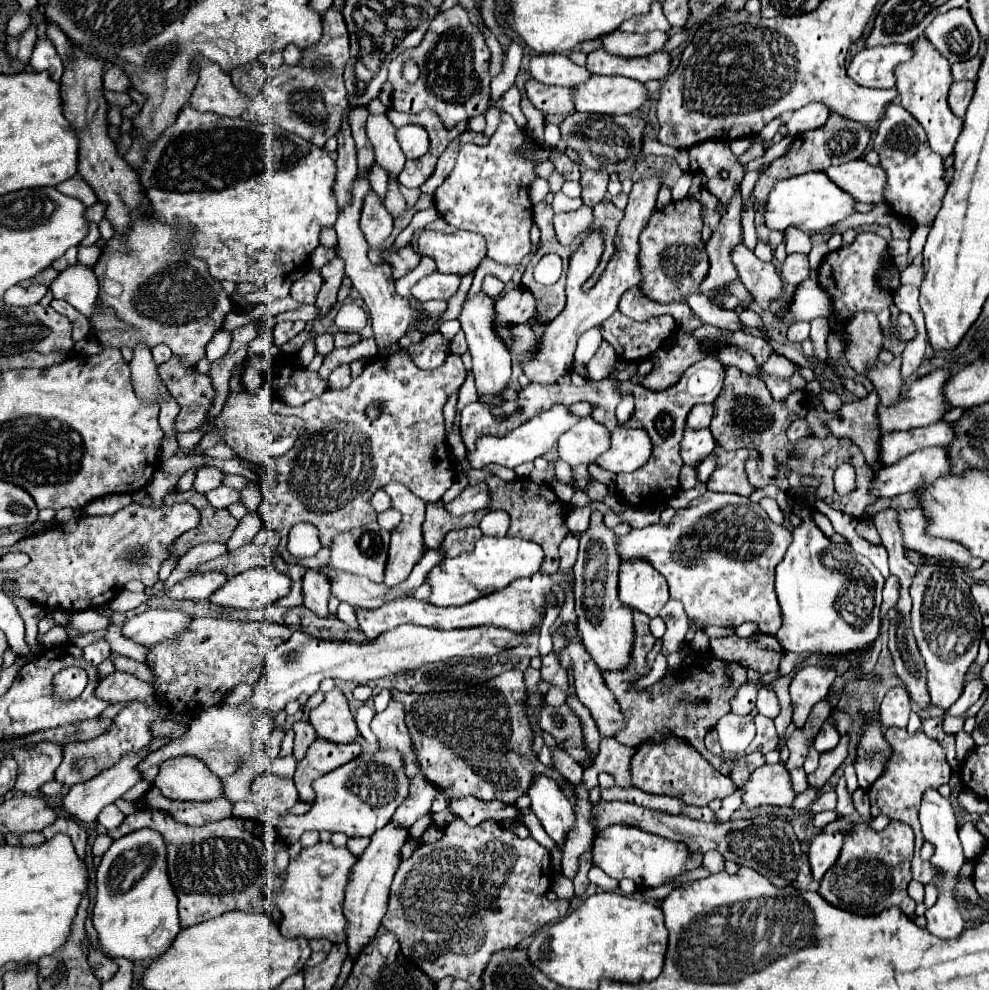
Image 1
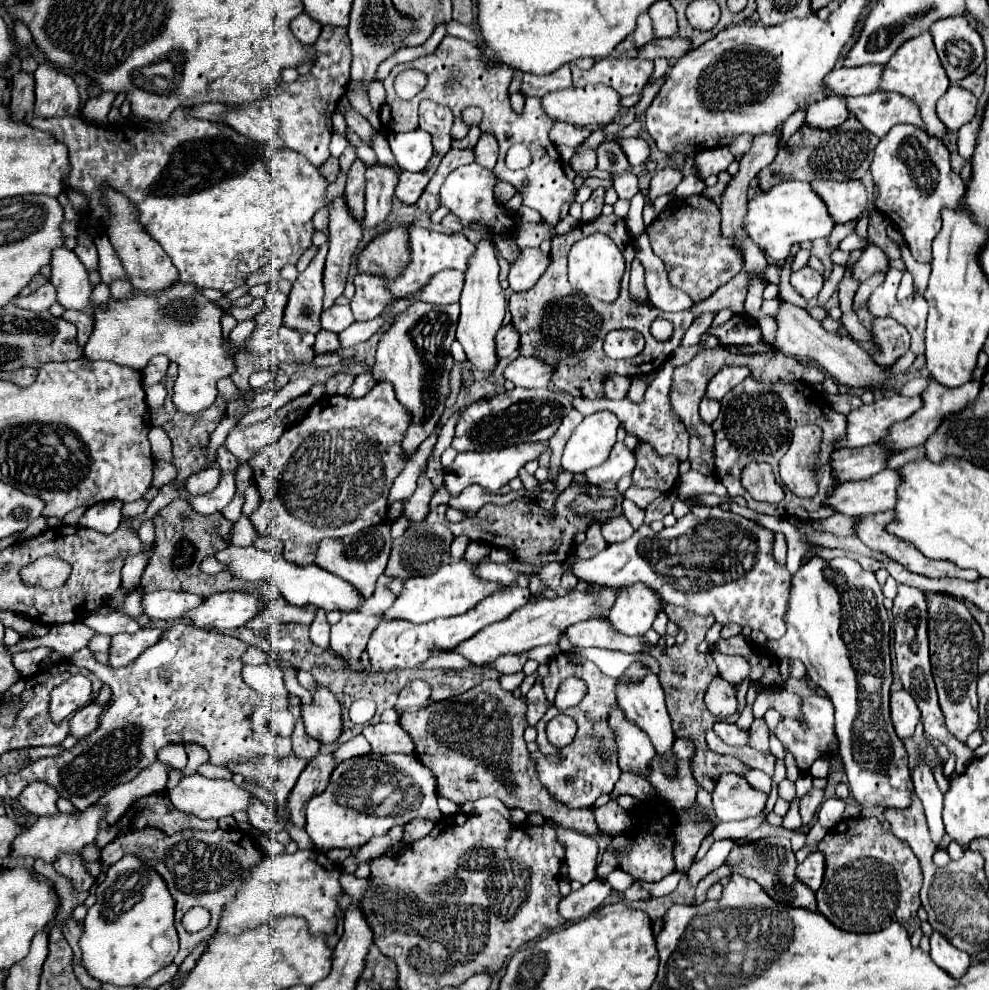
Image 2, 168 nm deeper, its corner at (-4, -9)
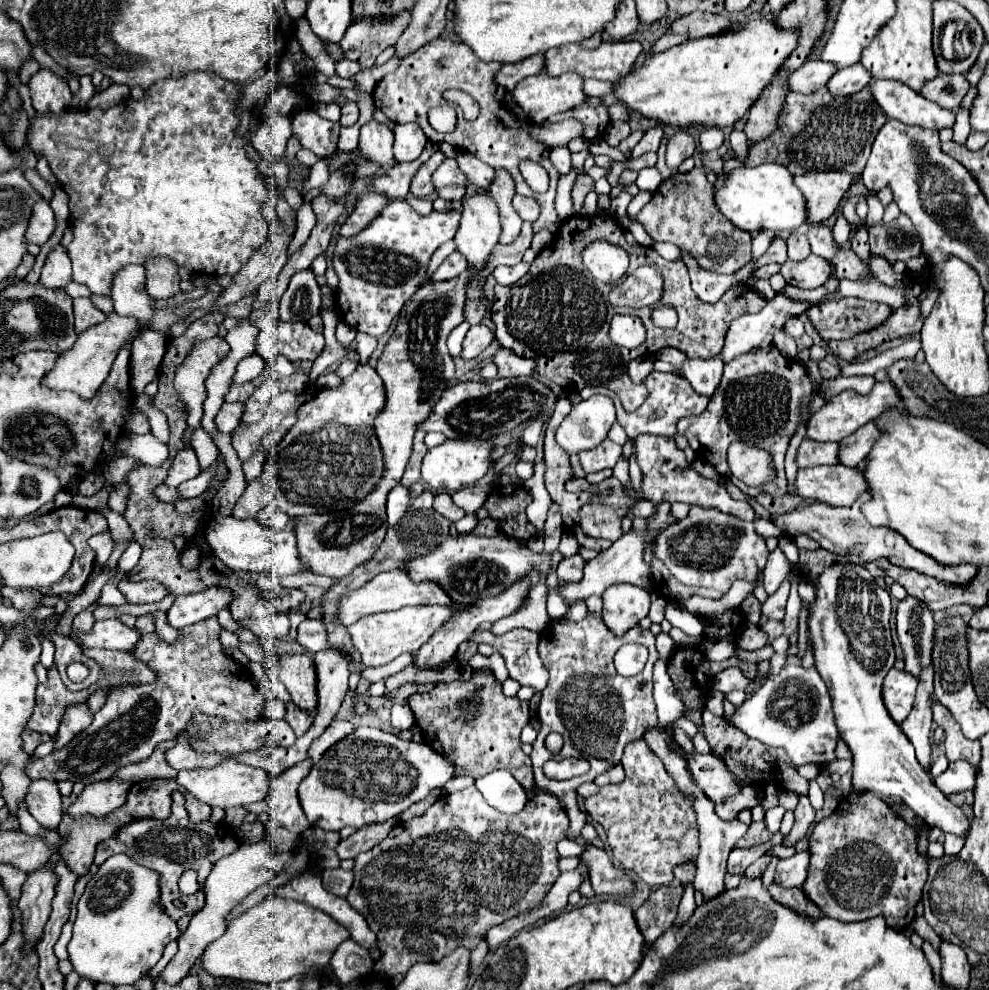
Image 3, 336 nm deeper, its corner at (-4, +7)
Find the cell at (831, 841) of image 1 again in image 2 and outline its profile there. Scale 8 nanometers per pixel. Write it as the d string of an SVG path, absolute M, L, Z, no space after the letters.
M812 852L802 864L796 868L796 878L806 884L812 892L816 892L822 884L822 872L824 872L824 860L820 852Z

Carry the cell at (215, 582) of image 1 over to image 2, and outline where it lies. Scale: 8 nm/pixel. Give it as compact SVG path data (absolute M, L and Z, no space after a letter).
M154 590L144 594L142 598L142 610L148 618L154 620L176 620L182 618L184 612L196 608L202 604L200 596L188 594L188 592L166 592L166 590Z

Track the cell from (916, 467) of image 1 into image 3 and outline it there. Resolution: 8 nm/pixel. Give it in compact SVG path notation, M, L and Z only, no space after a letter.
M814 466L798 470L796 494L830 506L850 506L858 494L870 490L862 468Z

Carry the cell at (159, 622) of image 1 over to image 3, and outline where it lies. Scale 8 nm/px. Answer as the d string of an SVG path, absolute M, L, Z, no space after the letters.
M116 618L98 620L90 634L76 634L72 630L72 638L80 640L82 648L108 648L108 650L132 650L140 640L142 632L138 628L130 628Z

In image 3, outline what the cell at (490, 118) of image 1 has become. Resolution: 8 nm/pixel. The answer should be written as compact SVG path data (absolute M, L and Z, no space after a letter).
M458 152L456 156L460 168L464 170L464 174L468 176L468 180L480 188L488 188L490 186L490 180L494 176L494 168L490 168L488 164L484 164L482 160L478 160L474 154L470 152Z

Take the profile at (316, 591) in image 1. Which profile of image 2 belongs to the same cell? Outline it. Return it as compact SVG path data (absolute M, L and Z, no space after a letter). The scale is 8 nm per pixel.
M318 610L312 626L310 626L310 640L312 644L320 646L320 648L326 648L328 646L328 640L330 640L330 626L326 622L326 612Z

